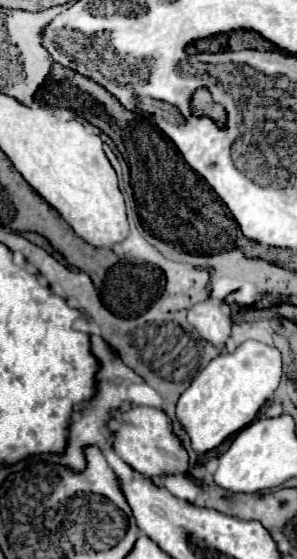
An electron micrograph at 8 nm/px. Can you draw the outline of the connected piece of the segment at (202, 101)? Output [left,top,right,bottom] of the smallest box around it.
[190,87,226,127]

